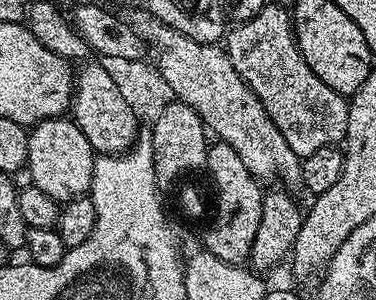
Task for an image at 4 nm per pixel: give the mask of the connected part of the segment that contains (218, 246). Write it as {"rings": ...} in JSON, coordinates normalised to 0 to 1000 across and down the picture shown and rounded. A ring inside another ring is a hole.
{"rings":[[[585,473],[559,477],[545,560],[577,643],[577,727],[543,777],[543,837],[572,847],[572,860],[606,880],[649,883],[668,847],[678,777],[689,767],[689,713],[699,713],[697,617],[673,590],[668,567],[646,553],[636,513],[625,513],[614,487]]]}

